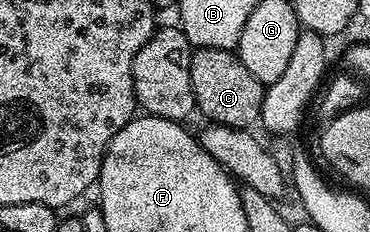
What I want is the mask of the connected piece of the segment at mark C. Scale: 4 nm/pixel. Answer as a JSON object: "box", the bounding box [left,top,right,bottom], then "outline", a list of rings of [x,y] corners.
{"box":[189,48,266,129],"outline":[[[194,48],[189,70],[191,71],[191,87],[197,100],[197,109],[203,116],[209,117],[205,119],[214,125],[226,125],[236,129],[249,129],[260,122],[266,86],[261,85],[259,79],[255,79],[255,75],[247,71],[247,67],[243,67],[236,52],[227,49]]]}

